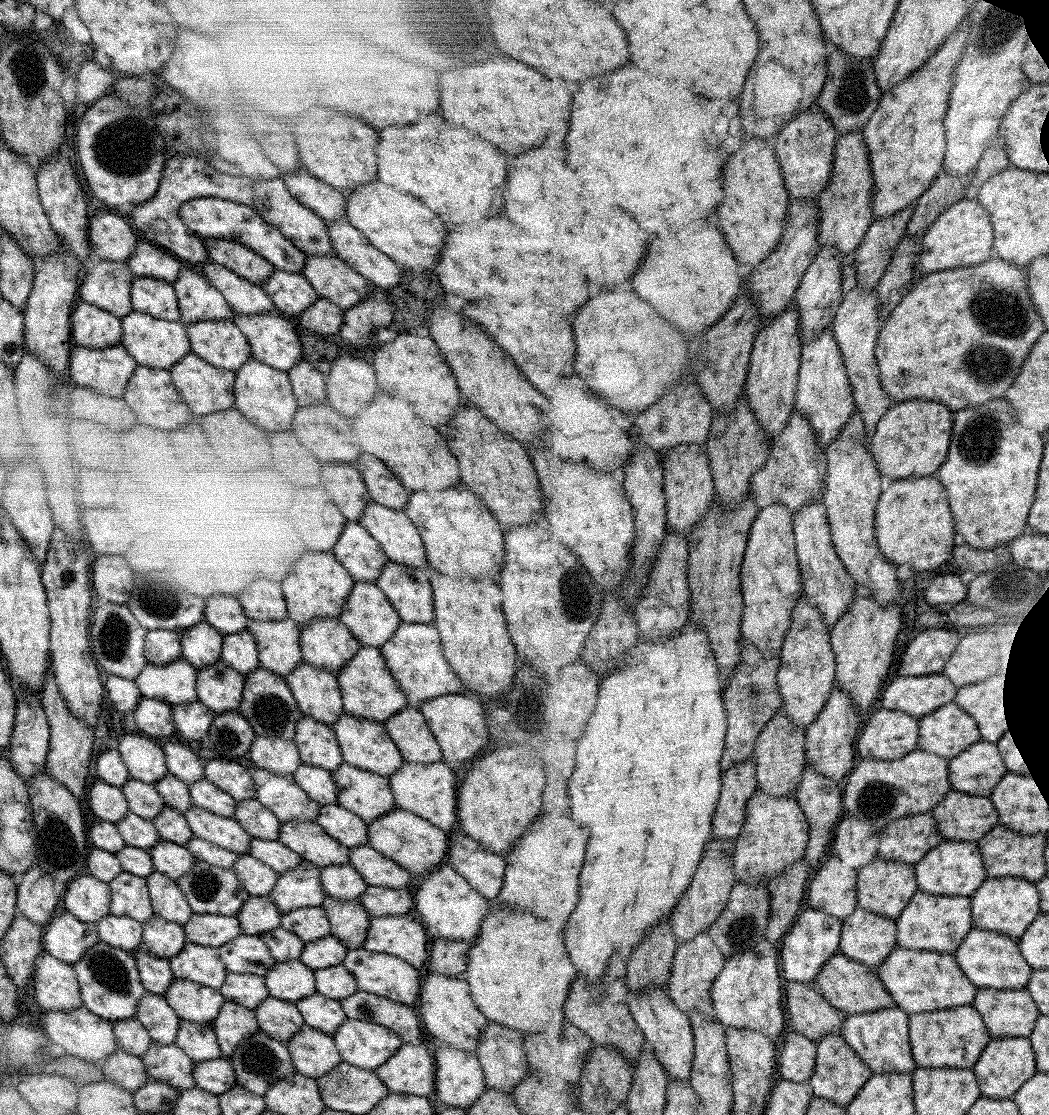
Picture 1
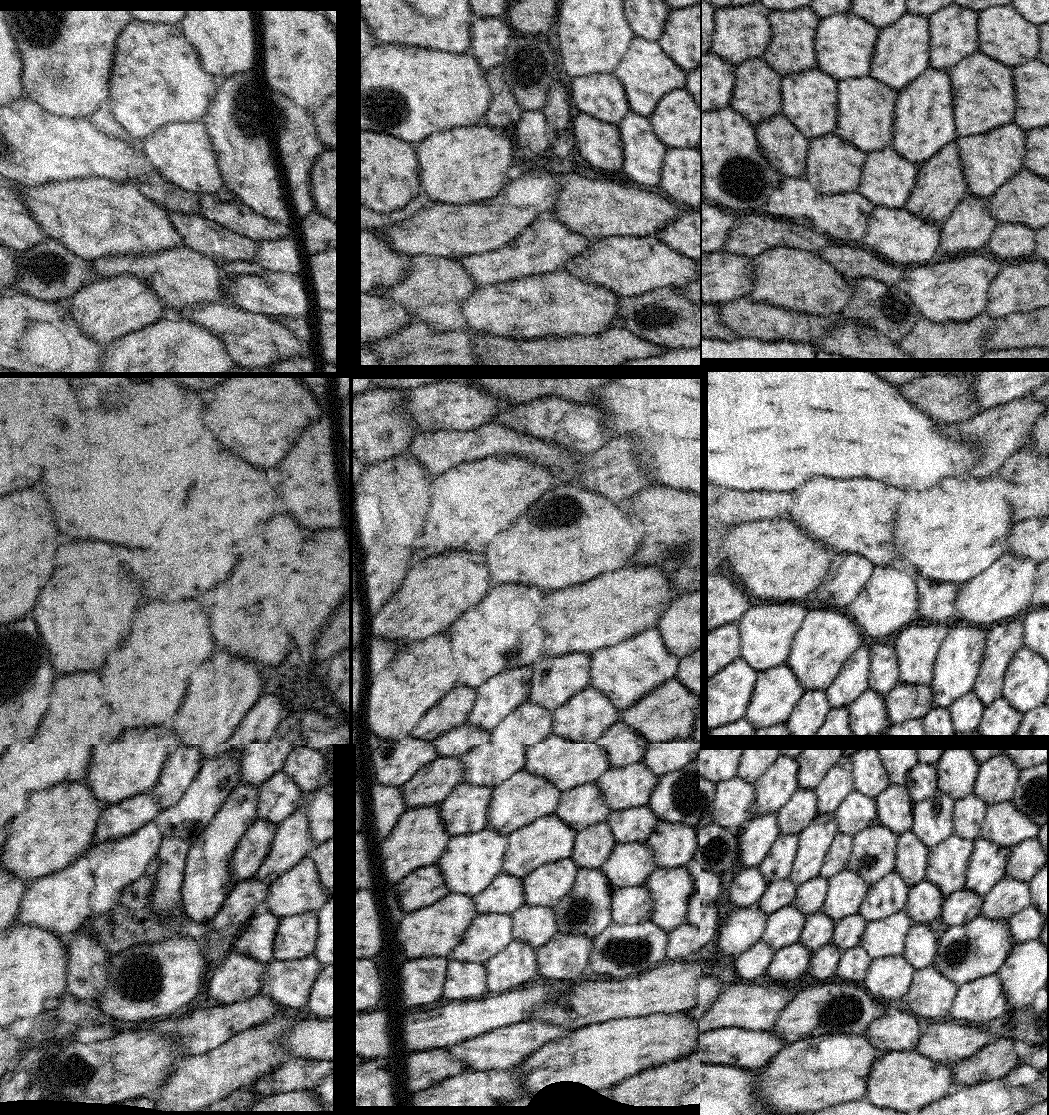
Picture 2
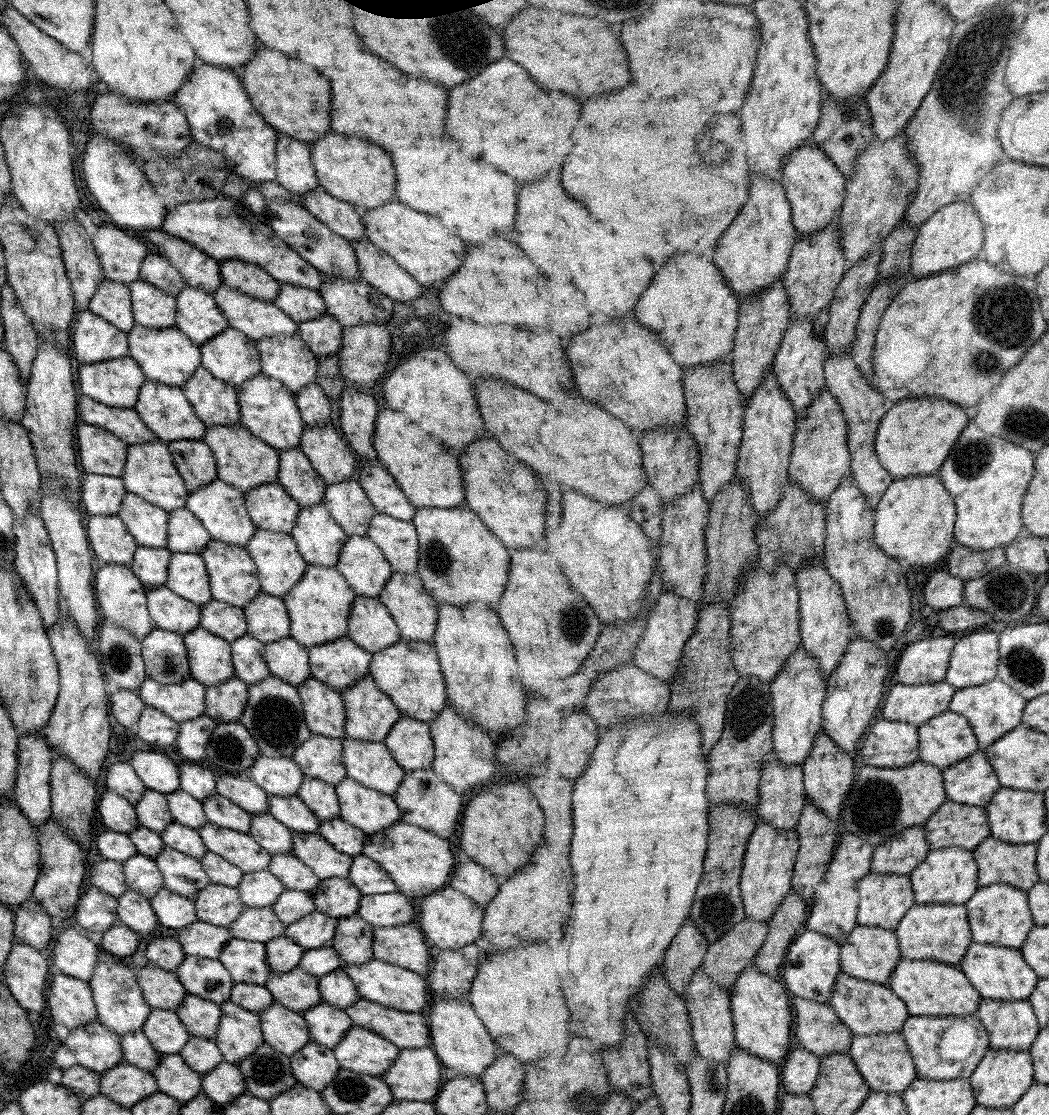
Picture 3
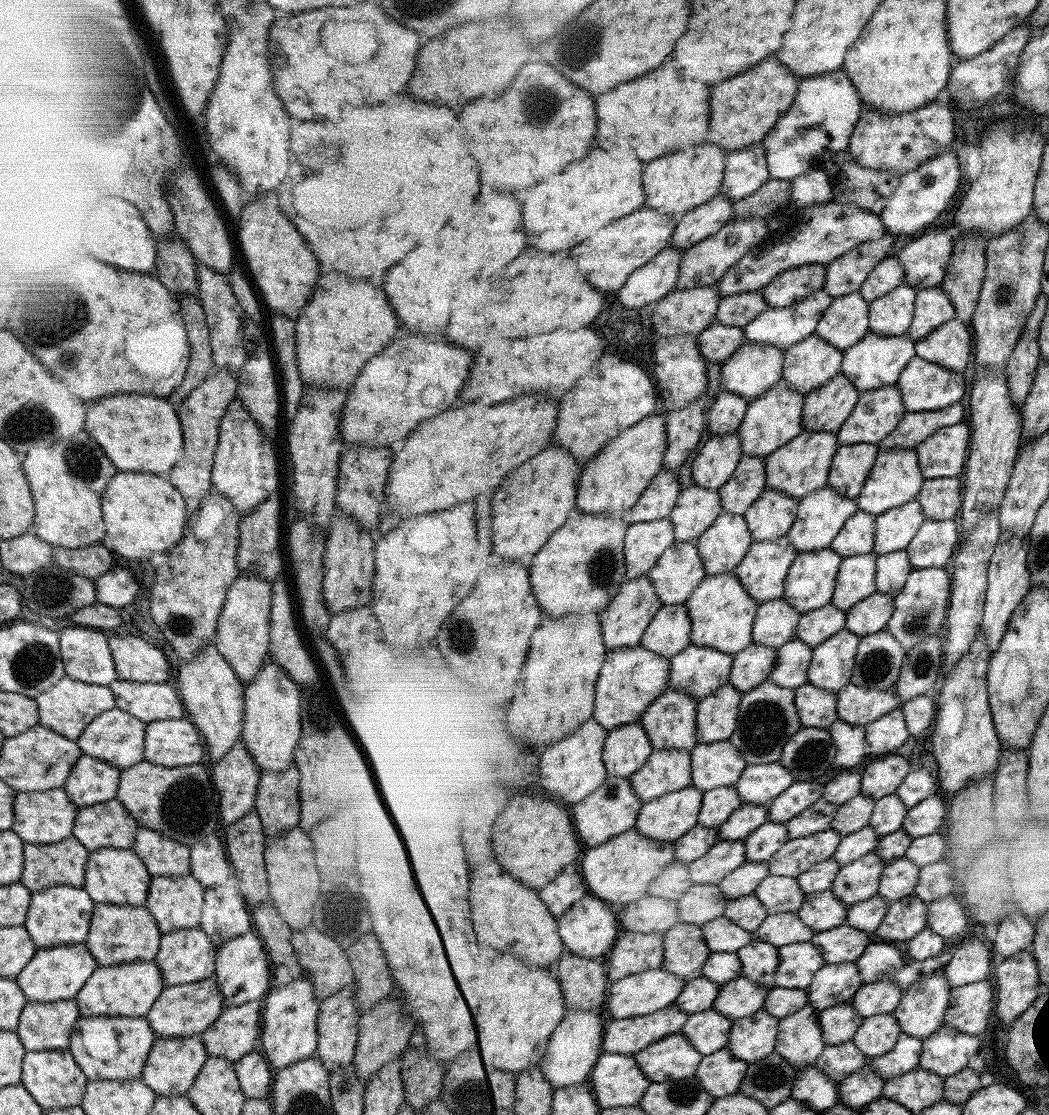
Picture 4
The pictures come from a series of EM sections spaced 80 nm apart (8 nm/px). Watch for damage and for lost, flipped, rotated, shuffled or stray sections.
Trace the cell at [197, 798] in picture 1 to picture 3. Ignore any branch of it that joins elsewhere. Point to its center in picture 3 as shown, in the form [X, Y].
[222, 813]

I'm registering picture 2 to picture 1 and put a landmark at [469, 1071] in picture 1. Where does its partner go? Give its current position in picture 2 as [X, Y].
[1046, 575]

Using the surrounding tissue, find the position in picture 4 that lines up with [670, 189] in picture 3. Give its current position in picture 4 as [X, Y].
[366, 193]

